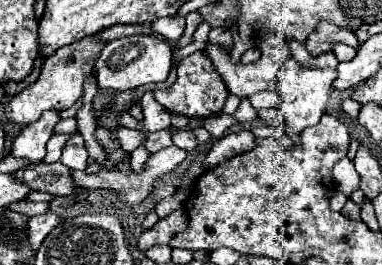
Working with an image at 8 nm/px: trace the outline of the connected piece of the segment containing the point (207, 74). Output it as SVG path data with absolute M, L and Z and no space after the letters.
M194 52L188 58L180 60L176 82L166 90L156 90L154 96L172 114L186 116L186 118L208 118L208 116L216 116L222 112L224 102L228 98L228 88L222 76L216 72L208 54Z

